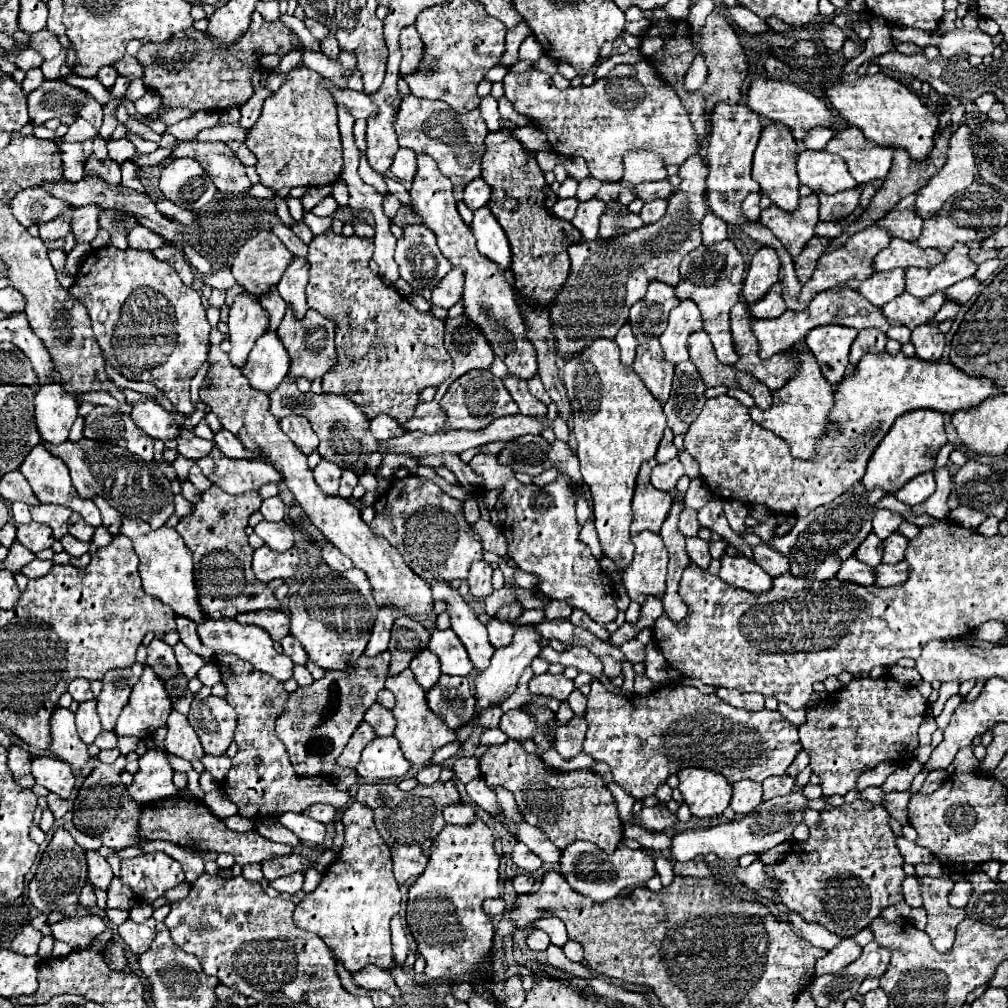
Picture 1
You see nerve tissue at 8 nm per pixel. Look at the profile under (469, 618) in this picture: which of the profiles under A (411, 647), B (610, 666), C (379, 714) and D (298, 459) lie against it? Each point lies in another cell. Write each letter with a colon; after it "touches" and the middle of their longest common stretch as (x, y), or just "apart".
A: apart
B: apart
C: apart
D: touches (431, 590)

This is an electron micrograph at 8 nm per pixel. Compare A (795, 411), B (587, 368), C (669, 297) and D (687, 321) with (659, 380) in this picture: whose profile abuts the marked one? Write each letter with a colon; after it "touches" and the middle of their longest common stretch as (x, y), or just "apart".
A: apart
B: touches (646, 386)
C: touches (647, 337)
D: touches (663, 352)

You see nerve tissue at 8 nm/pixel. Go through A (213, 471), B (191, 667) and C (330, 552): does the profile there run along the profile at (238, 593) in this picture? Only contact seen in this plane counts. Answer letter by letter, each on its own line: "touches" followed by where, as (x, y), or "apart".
A: touches (234, 494)
B: apart
C: apart

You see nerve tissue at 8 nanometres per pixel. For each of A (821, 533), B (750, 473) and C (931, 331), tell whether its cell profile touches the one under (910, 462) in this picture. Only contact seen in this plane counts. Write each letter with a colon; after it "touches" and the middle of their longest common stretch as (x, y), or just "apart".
A: touches (875, 487)
B: touches (890, 430)
C: apart

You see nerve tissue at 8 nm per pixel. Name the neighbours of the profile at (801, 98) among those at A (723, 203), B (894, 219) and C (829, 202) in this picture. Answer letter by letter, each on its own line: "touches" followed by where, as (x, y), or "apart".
A: touches (750, 108)
B: apart
C: apart

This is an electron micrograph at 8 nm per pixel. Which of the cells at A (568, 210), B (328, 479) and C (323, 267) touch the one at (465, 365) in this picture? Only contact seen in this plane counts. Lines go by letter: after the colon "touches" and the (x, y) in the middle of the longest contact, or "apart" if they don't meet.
A: apart
B: apart
C: touches (450, 357)

